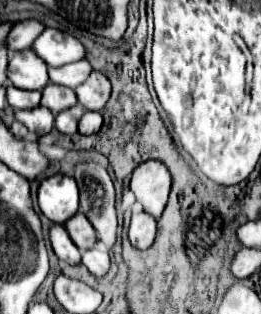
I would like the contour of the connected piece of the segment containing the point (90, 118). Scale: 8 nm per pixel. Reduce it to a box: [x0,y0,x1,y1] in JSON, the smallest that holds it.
[79,111,103,135]

